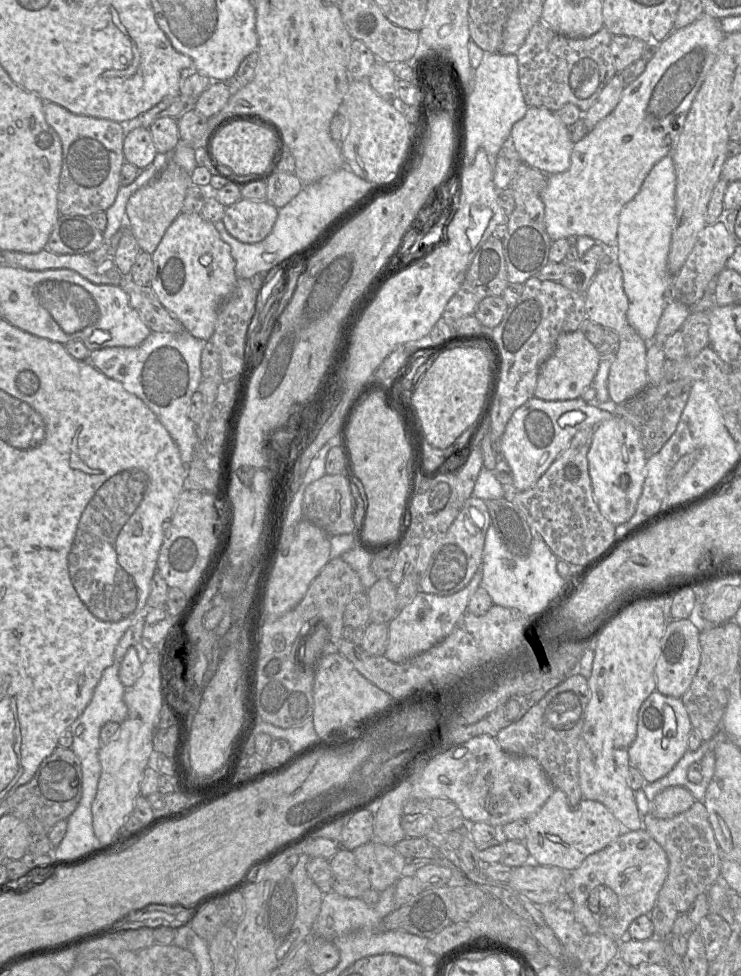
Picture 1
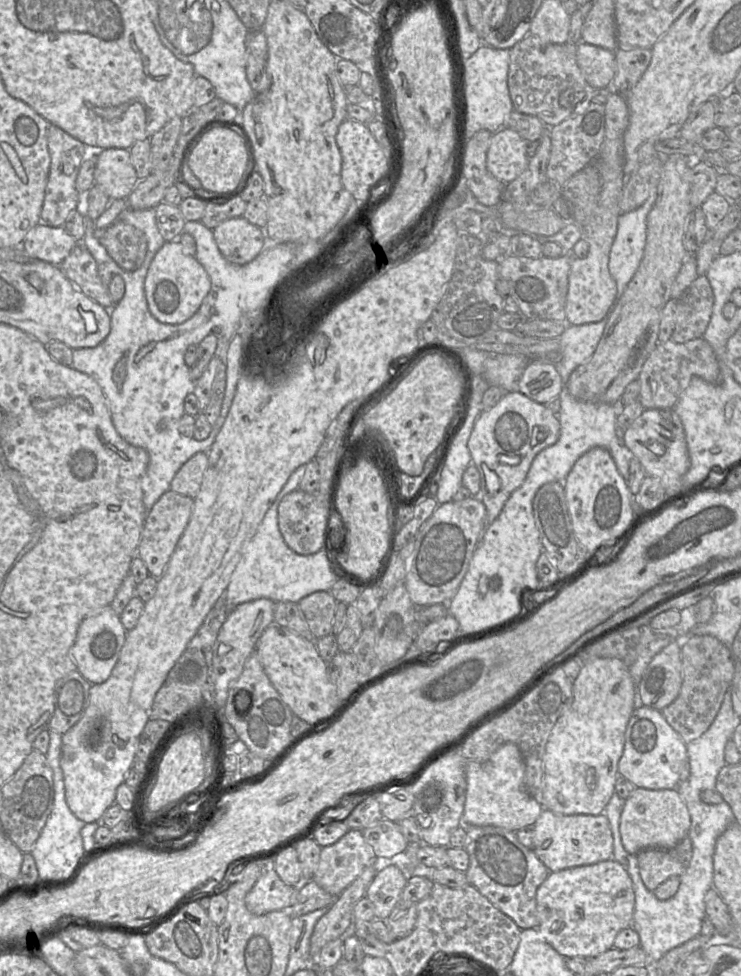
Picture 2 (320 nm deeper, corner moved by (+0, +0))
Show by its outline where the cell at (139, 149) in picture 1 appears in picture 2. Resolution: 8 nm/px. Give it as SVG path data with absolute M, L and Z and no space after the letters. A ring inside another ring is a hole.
M129 149L97 150L94 185L99 185L111 200L126 199L138 184Z

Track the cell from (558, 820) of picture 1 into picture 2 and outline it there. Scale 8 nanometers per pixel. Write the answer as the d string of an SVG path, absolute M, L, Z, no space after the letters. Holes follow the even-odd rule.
M543 809L535 822L533 851L550 872L613 859L614 839L608 818L599 815L561 815Z

